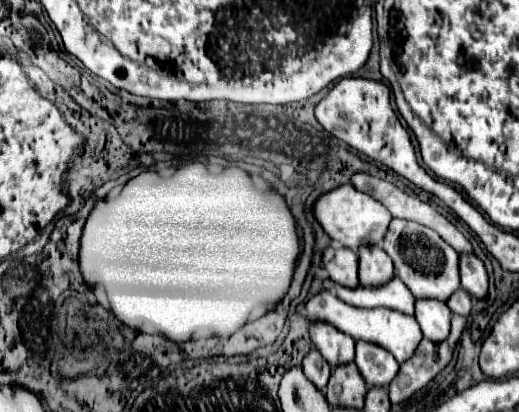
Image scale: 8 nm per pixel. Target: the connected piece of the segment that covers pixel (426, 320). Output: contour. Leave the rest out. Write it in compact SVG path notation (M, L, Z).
M417 299L415 301L415 319L421 325L421 331L431 341L441 341L449 335L451 309L439 299Z

